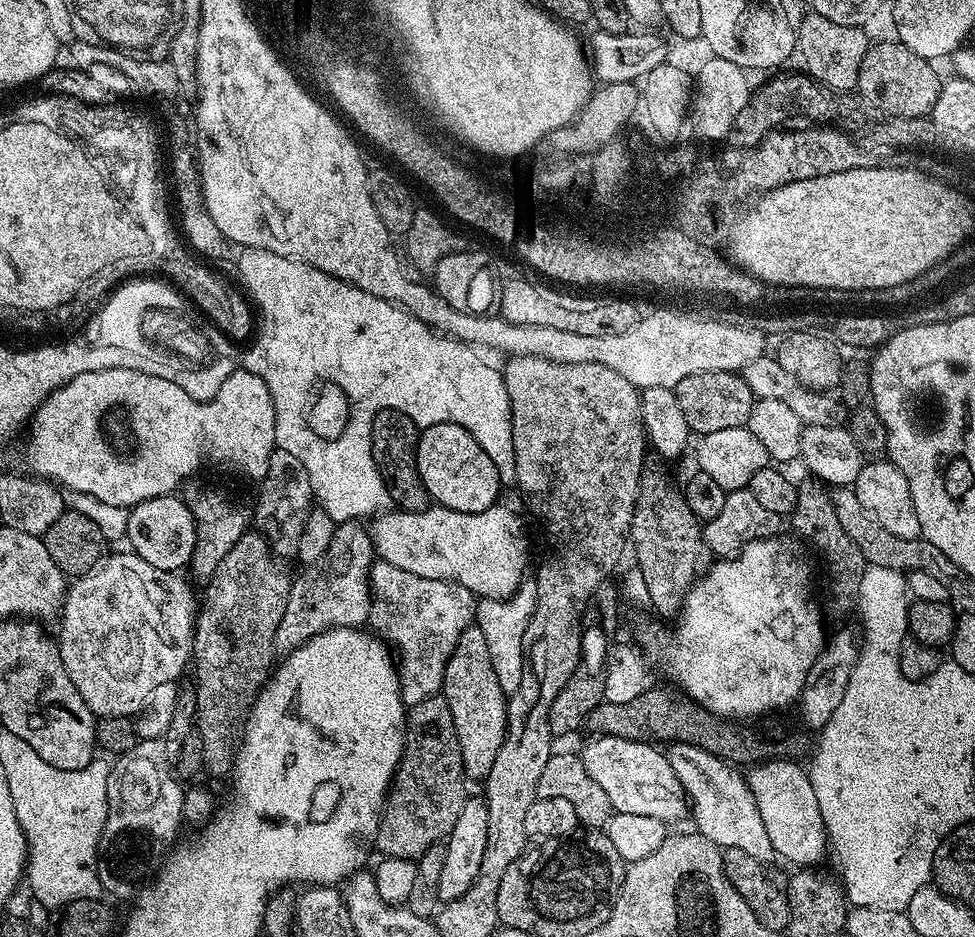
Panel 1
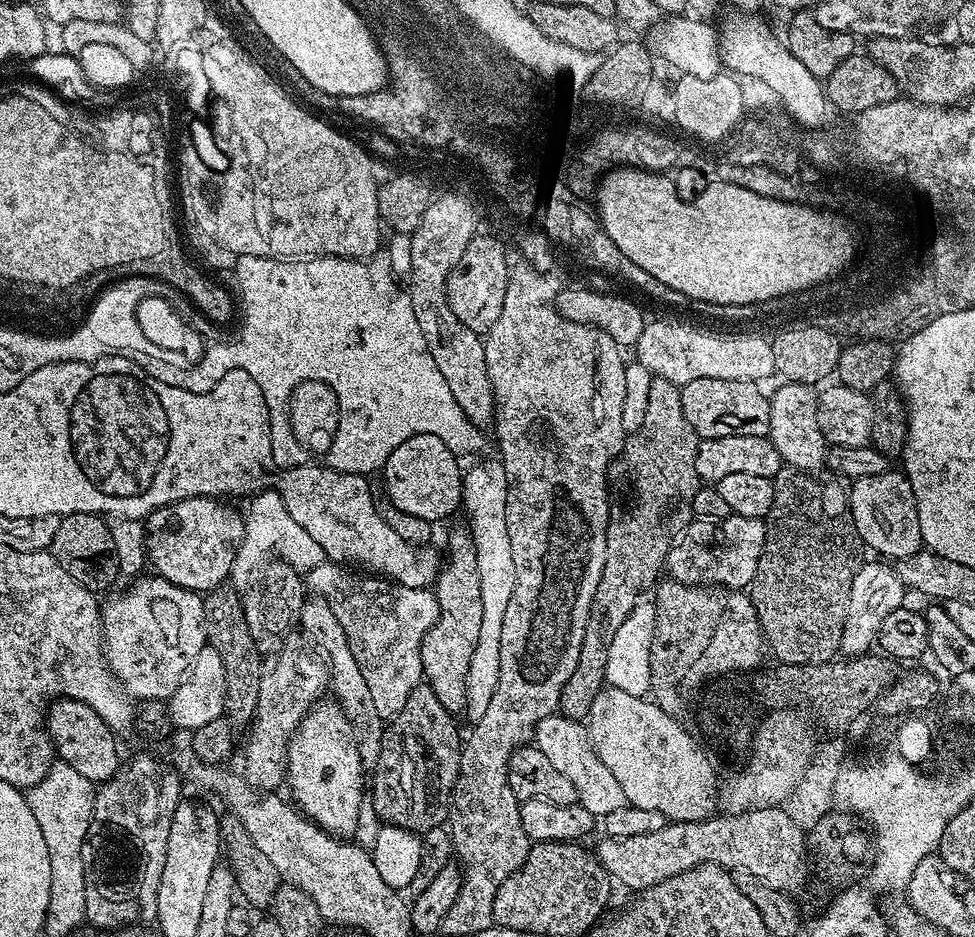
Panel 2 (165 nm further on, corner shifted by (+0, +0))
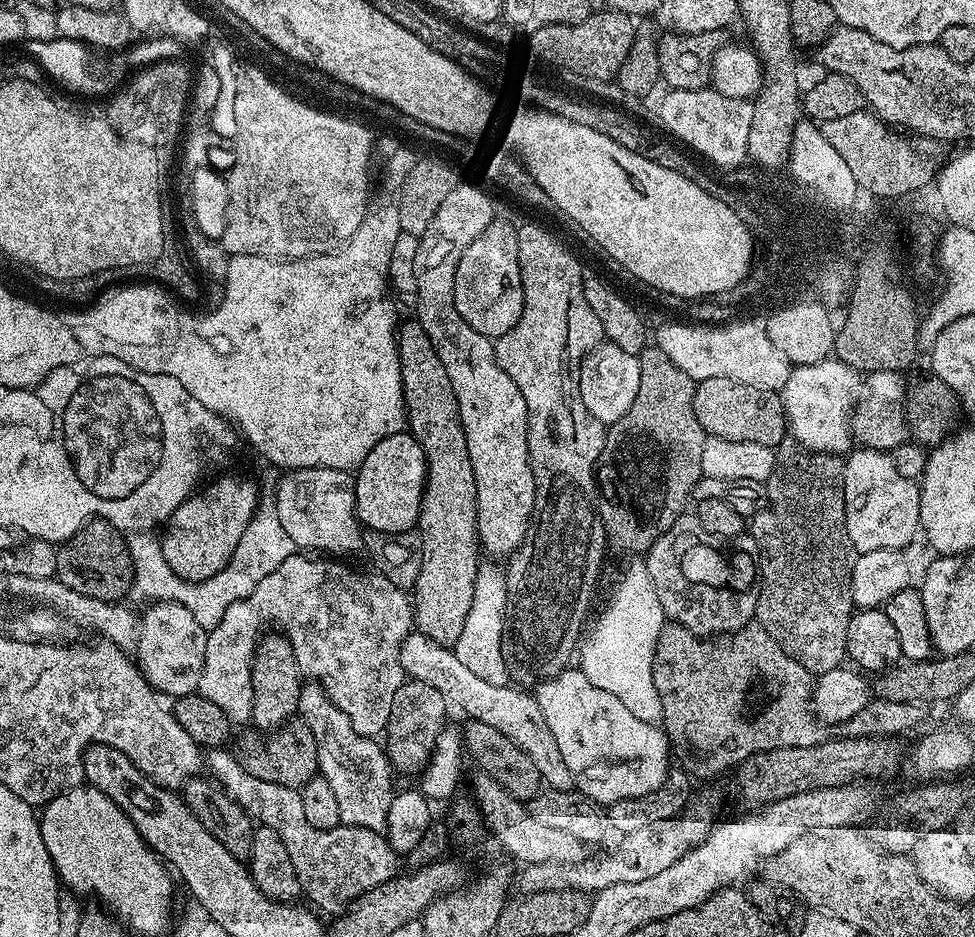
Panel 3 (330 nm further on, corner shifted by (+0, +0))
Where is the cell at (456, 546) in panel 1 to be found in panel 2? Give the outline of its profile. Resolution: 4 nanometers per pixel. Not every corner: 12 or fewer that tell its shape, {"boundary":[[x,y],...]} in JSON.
{"boundary":[[284,468],[290,518],[341,566],[411,588],[442,556],[376,512],[368,480]]}

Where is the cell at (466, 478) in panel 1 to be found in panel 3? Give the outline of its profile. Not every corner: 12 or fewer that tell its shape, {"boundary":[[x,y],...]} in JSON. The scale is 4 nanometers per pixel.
{"boundary":[[382,438],[355,469],[356,517],[373,532],[416,528],[424,452]]}

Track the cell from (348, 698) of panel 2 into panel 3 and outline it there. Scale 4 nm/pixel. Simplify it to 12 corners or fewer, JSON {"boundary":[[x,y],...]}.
{"boundary":[[323,691],[298,716],[340,824],[383,833],[394,769]]}

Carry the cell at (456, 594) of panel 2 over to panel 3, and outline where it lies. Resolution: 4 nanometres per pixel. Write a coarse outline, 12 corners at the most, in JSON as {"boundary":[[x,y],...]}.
{"boundary":[[399,325],[406,428],[428,467],[414,628],[454,646],[482,563],[454,386]]}

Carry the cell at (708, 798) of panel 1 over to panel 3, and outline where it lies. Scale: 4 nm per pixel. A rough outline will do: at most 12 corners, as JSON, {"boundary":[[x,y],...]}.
{"boundary":[[579,667],[534,695],[580,795],[607,806],[667,780],[663,727]]}

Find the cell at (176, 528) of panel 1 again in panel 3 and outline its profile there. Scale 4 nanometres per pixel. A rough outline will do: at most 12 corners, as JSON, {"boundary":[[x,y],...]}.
{"boundary":[[220,476],[160,536],[170,570],[218,574],[242,542],[257,481]]}

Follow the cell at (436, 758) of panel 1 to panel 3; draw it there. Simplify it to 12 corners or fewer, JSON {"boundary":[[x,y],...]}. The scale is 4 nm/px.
{"boundary":[[405,679],[386,729],[397,773],[423,773],[448,701]]}

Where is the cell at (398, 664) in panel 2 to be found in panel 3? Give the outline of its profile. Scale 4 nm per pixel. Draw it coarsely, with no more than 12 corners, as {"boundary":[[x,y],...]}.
{"boundary":[[286,558],[208,632],[199,695],[252,714],[272,623],[358,734],[387,729],[405,589]]}

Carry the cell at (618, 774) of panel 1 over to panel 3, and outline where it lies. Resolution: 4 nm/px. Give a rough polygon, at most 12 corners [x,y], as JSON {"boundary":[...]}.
{"boundary":[[418,631],[402,642],[405,677],[434,686],[538,766],[553,792],[574,781],[535,695],[493,686],[451,647]]}

